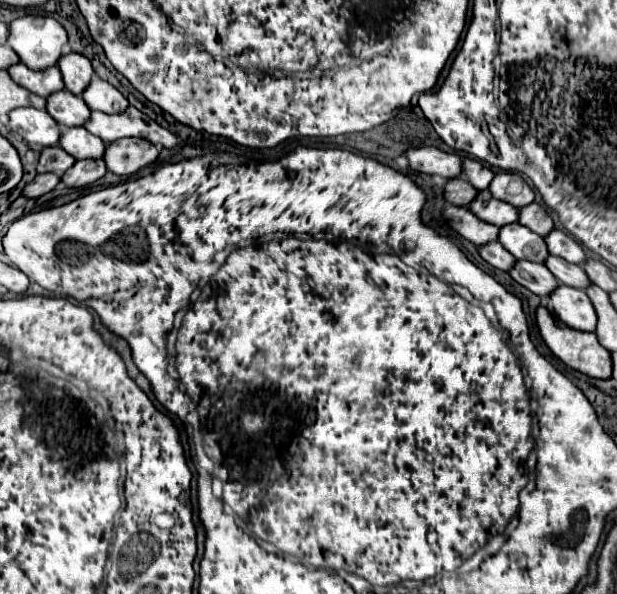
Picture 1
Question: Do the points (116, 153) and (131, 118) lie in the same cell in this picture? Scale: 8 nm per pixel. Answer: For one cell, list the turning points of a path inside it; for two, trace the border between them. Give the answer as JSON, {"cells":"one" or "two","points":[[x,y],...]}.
{"cells":"two","points":[[107,146],[118,139],[139,137],[147,139],[150,143],[161,149]]}

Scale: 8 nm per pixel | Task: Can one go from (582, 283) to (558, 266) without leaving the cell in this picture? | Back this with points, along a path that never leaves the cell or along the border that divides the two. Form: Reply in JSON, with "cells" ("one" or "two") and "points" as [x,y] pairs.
{"cells":"one","points":[[568,278]]}

